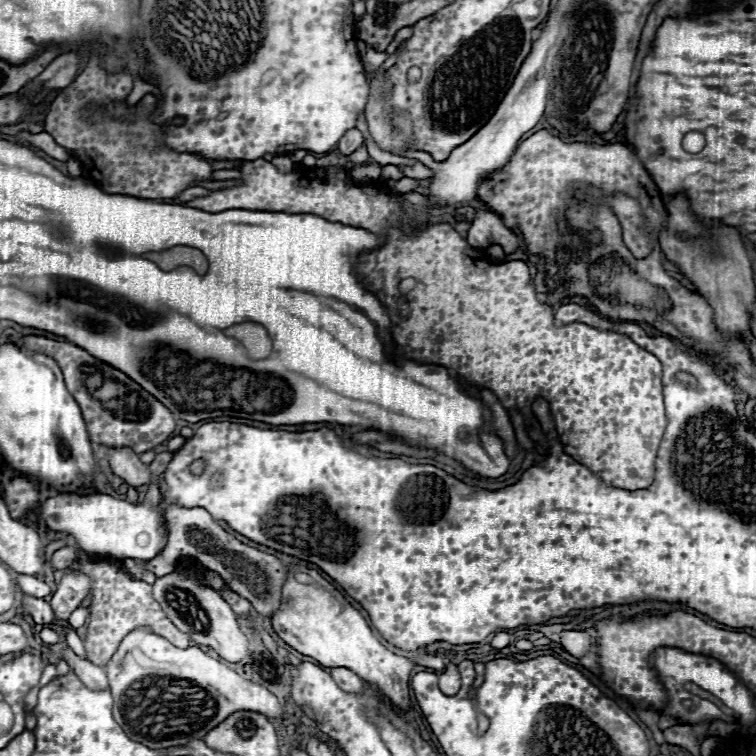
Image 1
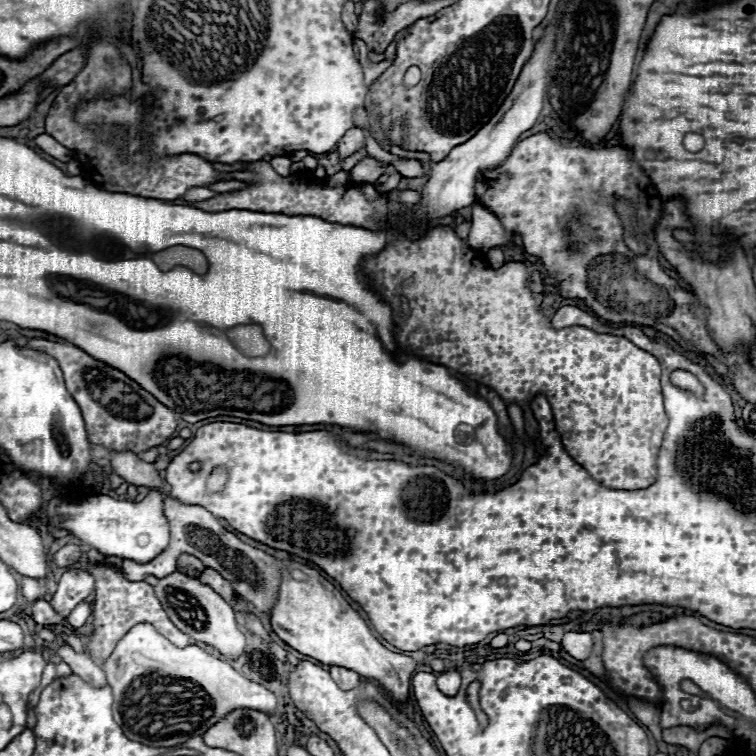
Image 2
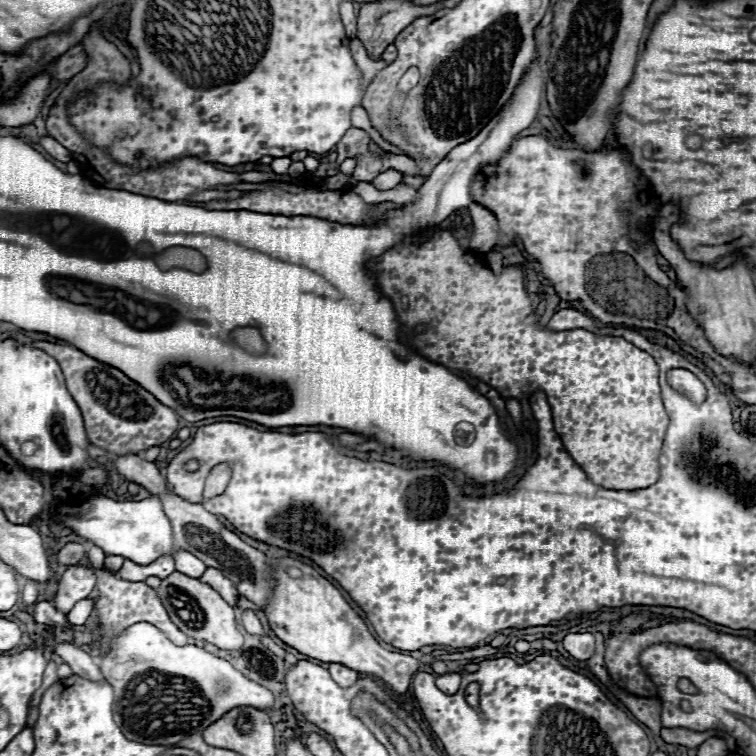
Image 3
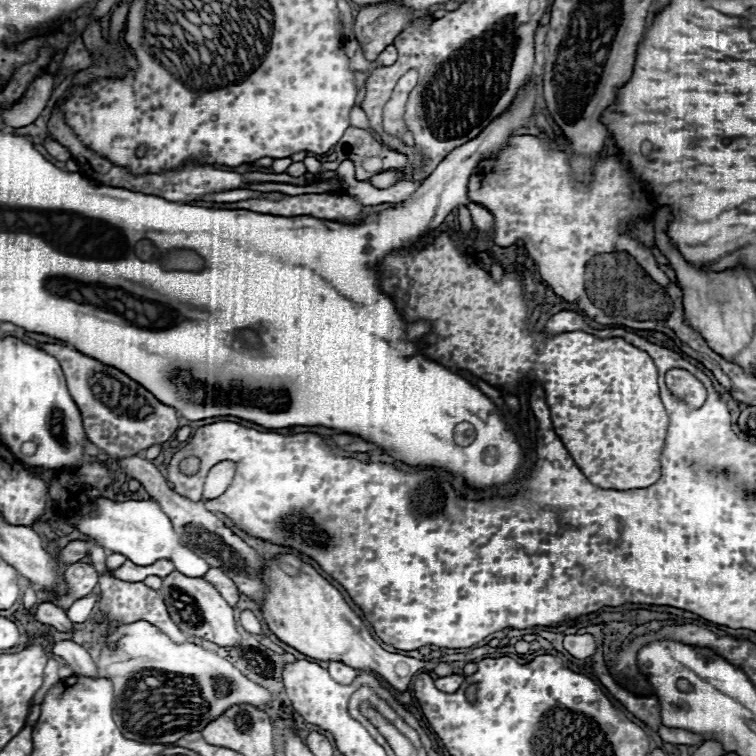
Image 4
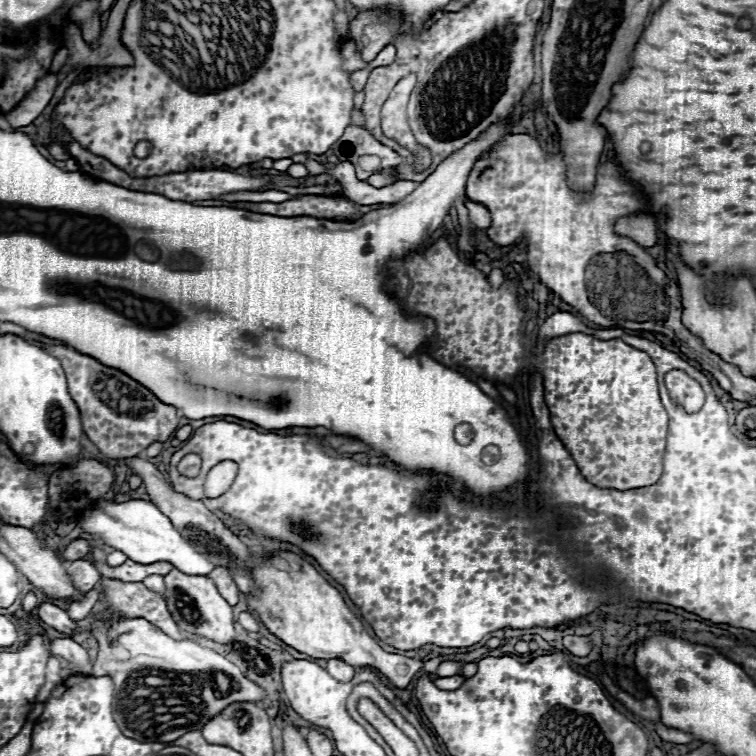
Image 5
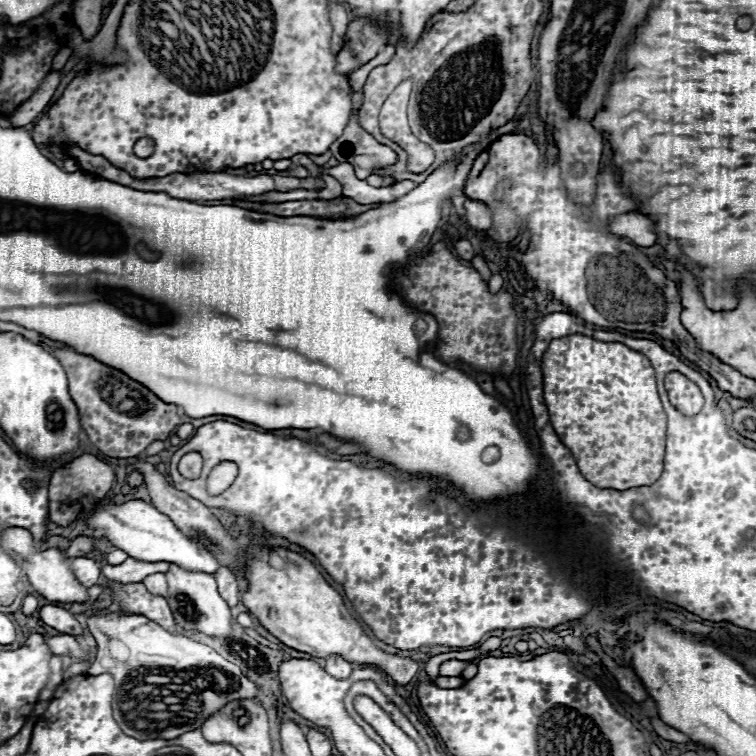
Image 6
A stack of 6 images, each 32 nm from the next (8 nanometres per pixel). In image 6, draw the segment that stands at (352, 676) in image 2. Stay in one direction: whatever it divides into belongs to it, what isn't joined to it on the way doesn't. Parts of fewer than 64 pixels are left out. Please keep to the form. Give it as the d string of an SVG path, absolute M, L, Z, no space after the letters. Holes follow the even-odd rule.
M332 654L326 658L326 670L334 678L348 678L352 674L352 664L348 660L344 660L342 656Z

